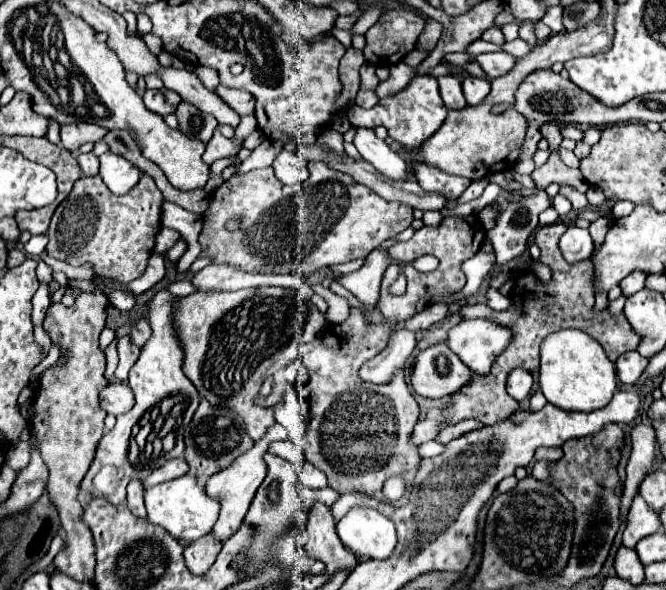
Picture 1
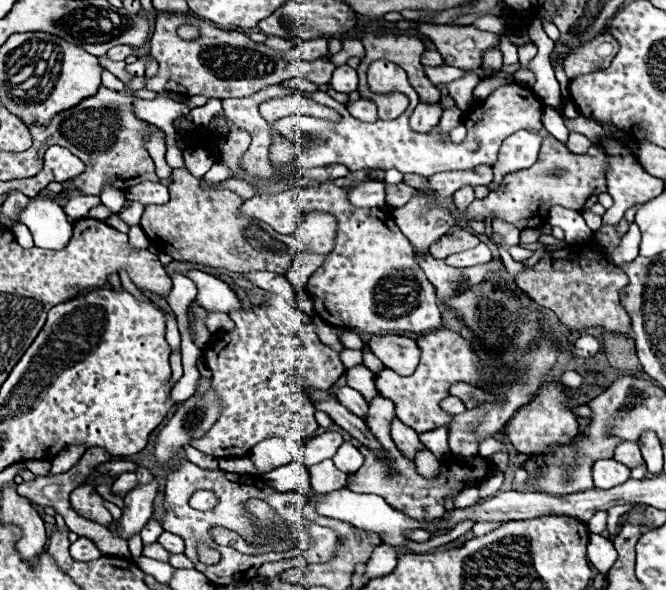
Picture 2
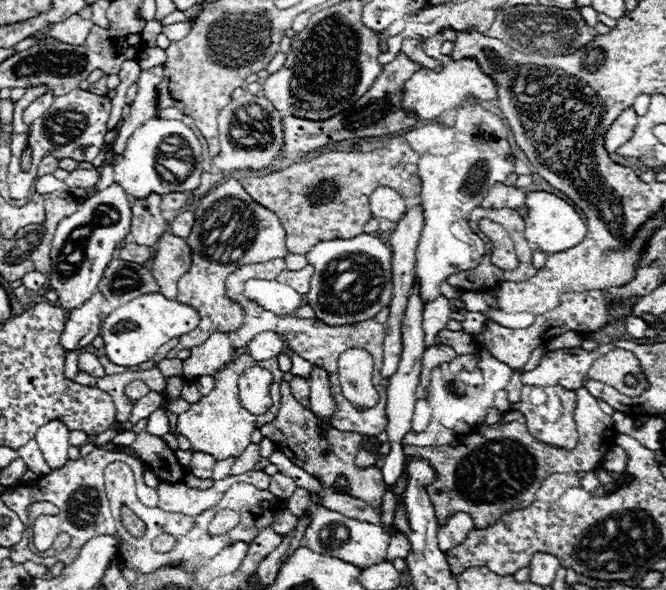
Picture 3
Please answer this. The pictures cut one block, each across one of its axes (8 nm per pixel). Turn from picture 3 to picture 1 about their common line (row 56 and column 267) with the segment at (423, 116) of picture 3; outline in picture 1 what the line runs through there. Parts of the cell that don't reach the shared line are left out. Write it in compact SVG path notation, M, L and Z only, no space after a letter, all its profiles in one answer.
M256 440L254 446L250 450L246 450L242 456L238 456L228 468L212 474L206 482L206 492L210 496L218 496L220 502L222 502L222 508L220 508L220 516L218 516L218 522L216 526L212 528L212 534L218 538L218 540L228 540L240 526L242 526L242 520L248 512L248 506L258 490L258 486L264 482L266 478L266 462L264 462L264 454L268 450L268 440Z

